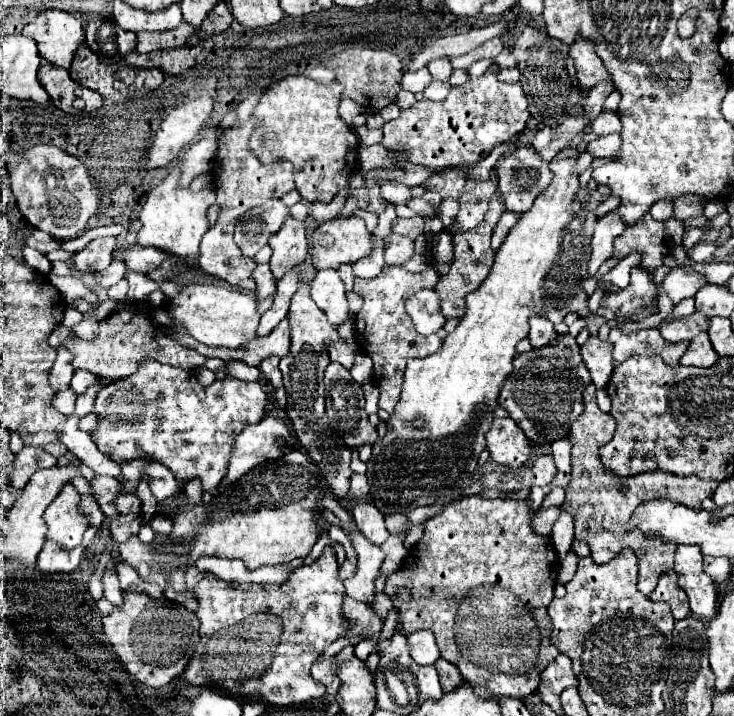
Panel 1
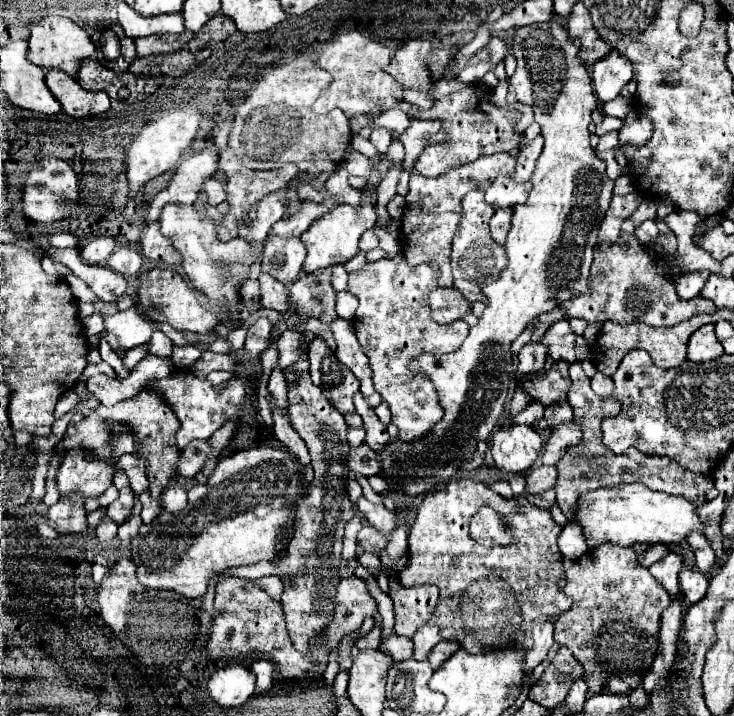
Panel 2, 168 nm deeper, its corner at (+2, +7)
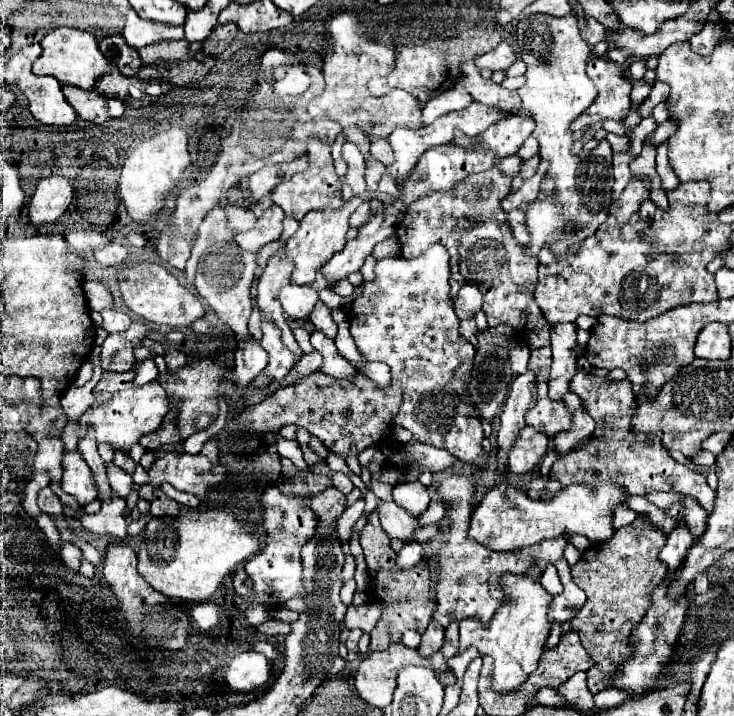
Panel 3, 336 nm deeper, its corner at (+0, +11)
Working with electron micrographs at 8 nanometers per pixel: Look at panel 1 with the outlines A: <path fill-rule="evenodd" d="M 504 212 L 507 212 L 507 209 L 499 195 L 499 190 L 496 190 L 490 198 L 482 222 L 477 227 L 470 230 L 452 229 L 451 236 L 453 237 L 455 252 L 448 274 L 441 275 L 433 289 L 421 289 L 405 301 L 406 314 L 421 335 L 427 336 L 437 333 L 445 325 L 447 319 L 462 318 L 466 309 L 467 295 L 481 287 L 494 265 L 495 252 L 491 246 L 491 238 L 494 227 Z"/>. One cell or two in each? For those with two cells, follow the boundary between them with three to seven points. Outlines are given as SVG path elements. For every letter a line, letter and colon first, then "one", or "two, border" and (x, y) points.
A: two, border (433, 289), (438, 297), (441, 313), (446, 319)

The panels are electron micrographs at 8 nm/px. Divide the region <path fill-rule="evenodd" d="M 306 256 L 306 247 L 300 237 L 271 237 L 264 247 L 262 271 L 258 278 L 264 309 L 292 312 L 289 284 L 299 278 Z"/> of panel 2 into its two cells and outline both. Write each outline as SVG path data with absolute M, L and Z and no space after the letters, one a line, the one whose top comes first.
M271 237L264 247L261 272L281 283L294 283L306 256L306 247L300 237Z
M261 272L259 276L262 307L281 313L292 312L293 306L290 304L288 292L289 284L281 283L265 272Z

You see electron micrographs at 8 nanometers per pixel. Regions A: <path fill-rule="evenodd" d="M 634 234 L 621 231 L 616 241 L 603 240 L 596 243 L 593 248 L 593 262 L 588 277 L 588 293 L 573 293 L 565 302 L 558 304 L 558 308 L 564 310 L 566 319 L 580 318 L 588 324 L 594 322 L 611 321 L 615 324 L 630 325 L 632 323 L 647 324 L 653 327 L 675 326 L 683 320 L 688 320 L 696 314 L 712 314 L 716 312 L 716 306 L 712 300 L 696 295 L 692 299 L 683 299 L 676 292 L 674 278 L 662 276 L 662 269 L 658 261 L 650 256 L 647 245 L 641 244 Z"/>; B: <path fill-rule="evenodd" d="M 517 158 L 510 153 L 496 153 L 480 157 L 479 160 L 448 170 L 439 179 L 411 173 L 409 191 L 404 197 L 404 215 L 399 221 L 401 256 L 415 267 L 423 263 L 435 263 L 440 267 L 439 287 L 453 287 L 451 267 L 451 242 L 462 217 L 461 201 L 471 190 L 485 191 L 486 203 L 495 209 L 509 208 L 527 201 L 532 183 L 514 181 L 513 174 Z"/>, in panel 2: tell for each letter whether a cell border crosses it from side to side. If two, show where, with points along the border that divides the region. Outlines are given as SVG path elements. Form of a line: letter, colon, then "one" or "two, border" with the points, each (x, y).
A: one
B: two, border (512, 177), (508, 175), (499, 176), (485, 191)

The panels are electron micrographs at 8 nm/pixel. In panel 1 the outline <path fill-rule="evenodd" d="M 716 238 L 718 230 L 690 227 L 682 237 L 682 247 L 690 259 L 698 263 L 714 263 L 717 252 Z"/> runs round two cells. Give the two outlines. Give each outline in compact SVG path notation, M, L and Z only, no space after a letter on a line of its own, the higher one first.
M690 227L685 230L685 234L682 237L682 247L685 250L693 249L700 240L706 235L707 230L699 229L698 227Z
M707 230L706 235L693 249L686 250L686 255L698 263L714 263L717 252L716 238L718 230Z

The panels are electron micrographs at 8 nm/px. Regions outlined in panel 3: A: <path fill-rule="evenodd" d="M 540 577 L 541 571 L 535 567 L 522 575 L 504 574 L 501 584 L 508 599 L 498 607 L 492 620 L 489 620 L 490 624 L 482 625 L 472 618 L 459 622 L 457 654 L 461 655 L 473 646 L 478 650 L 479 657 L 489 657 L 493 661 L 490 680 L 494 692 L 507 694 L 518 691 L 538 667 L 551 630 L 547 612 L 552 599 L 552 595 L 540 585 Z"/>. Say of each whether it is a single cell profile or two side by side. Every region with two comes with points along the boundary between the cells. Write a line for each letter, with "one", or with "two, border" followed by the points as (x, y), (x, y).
A: one

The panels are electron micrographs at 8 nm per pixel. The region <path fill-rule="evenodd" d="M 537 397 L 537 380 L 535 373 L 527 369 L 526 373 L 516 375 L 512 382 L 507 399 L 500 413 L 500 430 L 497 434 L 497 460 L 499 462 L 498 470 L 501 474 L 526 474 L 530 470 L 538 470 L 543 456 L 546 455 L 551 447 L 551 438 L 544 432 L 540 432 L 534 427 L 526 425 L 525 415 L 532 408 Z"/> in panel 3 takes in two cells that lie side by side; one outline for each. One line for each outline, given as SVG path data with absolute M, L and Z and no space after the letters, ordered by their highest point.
M527 369L526 373L516 375L499 417L497 460L498 470L503 475L507 472L507 451L514 445L519 432L526 427L525 415L532 408L536 397L537 380L533 370Z
M526 425L507 451L508 474L526 474L530 470L536 472L550 447L551 438L546 433Z

